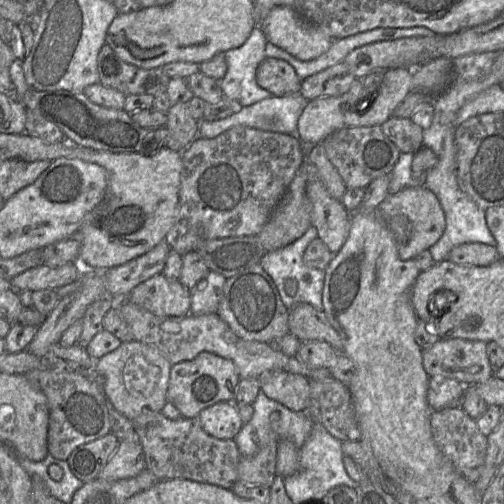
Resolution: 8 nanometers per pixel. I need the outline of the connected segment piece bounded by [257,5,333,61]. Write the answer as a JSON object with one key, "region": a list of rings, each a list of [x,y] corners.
{"region":[[[285,5],[273,7],[257,27],[261,28],[268,42],[302,61],[320,56],[333,42],[317,26]]]}

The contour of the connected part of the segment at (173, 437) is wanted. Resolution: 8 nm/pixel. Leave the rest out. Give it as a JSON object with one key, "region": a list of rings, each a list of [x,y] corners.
{"region":[[[148,411],[132,420],[139,436],[145,455],[145,464],[158,480],[189,479],[197,482],[232,489],[238,481],[238,464],[242,457],[234,439],[221,440],[209,435],[201,426],[198,418],[179,418],[176,420],[165,417],[161,412]]]}

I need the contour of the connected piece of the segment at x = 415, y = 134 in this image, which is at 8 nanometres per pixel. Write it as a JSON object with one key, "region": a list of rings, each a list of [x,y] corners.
{"region":[[[390,117],[381,129],[402,153],[415,153],[423,146],[424,130],[410,118]]]}

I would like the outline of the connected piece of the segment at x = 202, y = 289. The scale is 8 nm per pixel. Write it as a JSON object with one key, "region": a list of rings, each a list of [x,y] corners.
{"region":[[[210,270],[191,291],[190,314],[199,316],[217,313],[226,280],[222,274]]]}

